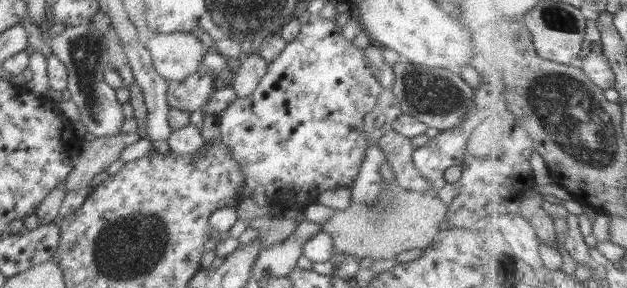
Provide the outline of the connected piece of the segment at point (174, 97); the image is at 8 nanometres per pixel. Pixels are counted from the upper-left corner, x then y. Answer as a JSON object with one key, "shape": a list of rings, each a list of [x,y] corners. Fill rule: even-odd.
{"shape":[[[200,69],[185,81],[168,82],[167,102],[170,107],[188,114],[204,110],[218,84],[208,70]]]}

